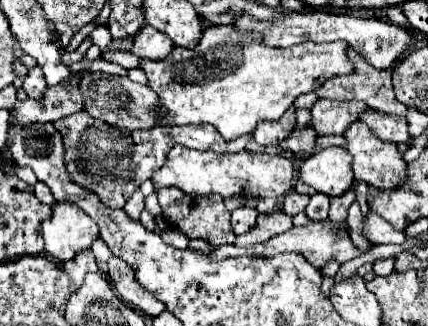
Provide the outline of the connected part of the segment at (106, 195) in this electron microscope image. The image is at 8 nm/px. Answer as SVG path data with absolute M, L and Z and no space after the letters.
M85 110L79 114L65 116L63 120L53 122L55 130L63 136L65 146L65 162L67 162L67 174L75 184L81 188L87 188L89 192L95 192L103 204L109 208L123 208L125 202L131 198L131 194L151 178L161 166L171 150L171 146L181 144L187 148L197 150L213 150L213 152L241 152L245 150L245 144L253 138L241 136L237 140L223 140L219 132L215 132L215 126L211 124L187 124L179 128L151 128L151 130L121 130L111 128L111 124L91 118Z

